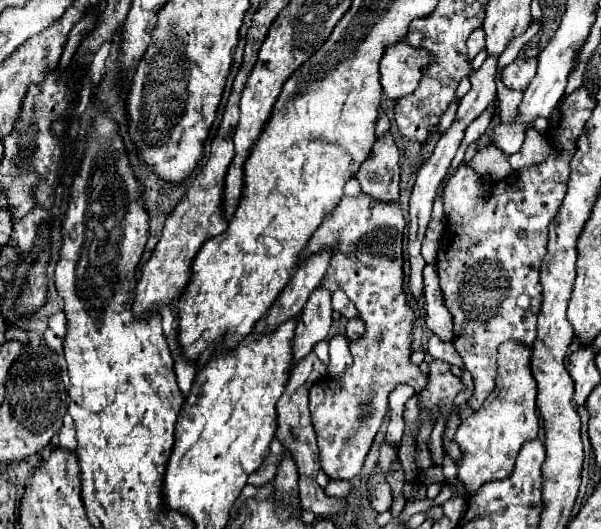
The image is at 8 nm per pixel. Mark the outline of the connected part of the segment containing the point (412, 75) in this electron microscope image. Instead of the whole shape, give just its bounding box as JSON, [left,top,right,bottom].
[380,41,428,101]

